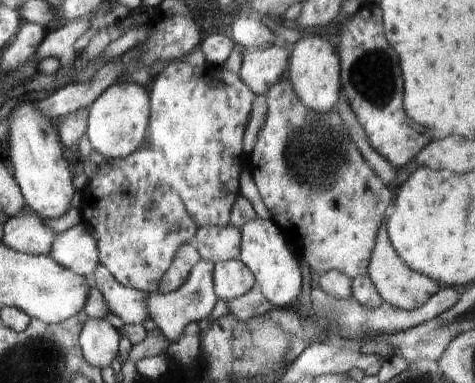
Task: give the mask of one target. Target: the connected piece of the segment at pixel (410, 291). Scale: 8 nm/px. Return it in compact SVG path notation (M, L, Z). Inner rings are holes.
M393 204L387 208L385 220L383 220L383 224L381 224L379 230L377 230L375 248L373 248L367 272L369 278L371 278L371 282L373 282L373 286L375 286L375 290L377 290L377 294L379 294L385 303L390 304L396 309L410 311L425 304L442 285L424 274L407 268L407 266L403 264L403 260L401 260L399 254L395 252L395 248L393 248L393 244L391 244L391 240L389 240L389 234L387 234L387 230L385 230L385 222L387 222L387 218L391 216L392 212Z

